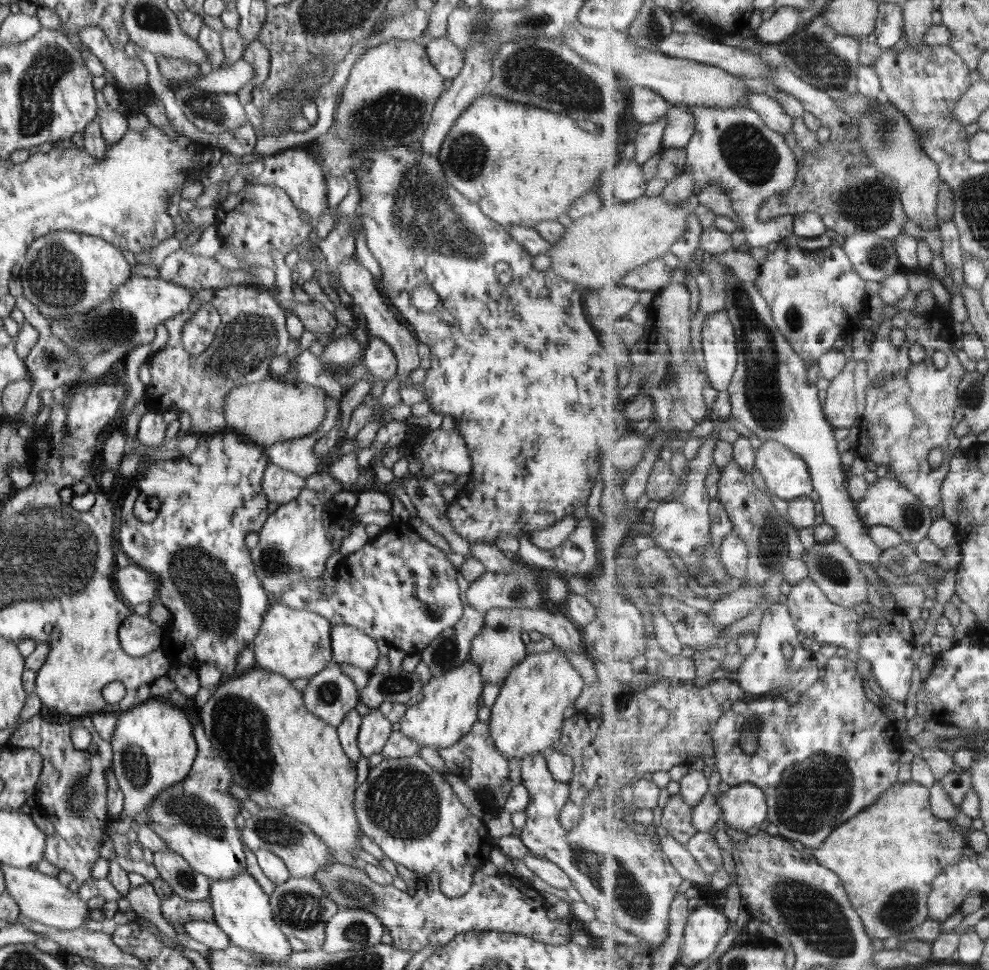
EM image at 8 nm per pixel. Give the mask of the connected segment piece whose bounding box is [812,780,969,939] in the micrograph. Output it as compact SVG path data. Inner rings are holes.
M898 782L876 804L850 819L850 824L838 827L822 848L812 850L822 864L835 870L845 880L854 906L863 916L869 933L880 939L912 932L916 926L931 918L929 900L934 890L933 882L946 867L963 857L969 845L964 832L954 830L950 820L940 818L934 812L931 798L932 789L921 782Z

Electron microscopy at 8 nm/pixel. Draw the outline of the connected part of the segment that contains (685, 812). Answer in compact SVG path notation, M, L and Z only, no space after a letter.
M681 792L672 796L664 808L662 824L668 832L676 835L684 844L688 844L701 831L694 826L692 808L694 805L690 804Z

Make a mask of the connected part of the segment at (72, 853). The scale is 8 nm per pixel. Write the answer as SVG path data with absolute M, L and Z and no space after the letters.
M35 716L23 722L9 737L7 748L12 752L17 749L34 749L43 758L43 767L35 784L35 795L38 797L36 808L42 816L46 816L54 825L56 834L46 838L46 847L43 858L57 866L64 872L70 872L73 879L81 885L91 878L92 866L100 858L100 848L106 838L107 825L110 816L107 809L107 770L113 766L113 750L111 741L104 740L96 731L90 718L82 718L80 726L89 730L92 744L96 744L96 754L89 751L77 750L72 745L70 732L72 724L46 724L44 718Z

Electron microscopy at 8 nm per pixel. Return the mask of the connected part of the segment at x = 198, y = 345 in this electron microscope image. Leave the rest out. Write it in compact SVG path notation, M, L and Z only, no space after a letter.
M202 303L199 311L190 317L181 332L181 346L188 357L197 357L207 350L214 340L216 329L221 323L220 313L210 303Z

